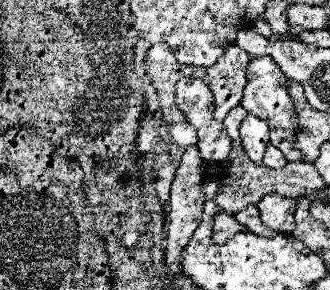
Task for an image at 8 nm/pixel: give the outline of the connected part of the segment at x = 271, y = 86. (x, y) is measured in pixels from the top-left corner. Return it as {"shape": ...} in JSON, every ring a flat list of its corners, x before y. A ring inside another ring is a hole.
{"shape":[[270,56,252,58,248,68,246,68,246,86,244,86,242,106,268,124,270,142,276,148,280,148,290,162,296,162,296,160,300,160,300,152,294,148,292,138,294,138,294,130,298,126,298,120,296,120,296,114,294,114,292,100,286,92,286,82,288,82,288,78,280,72,280,68,276,66,276,62]]}

